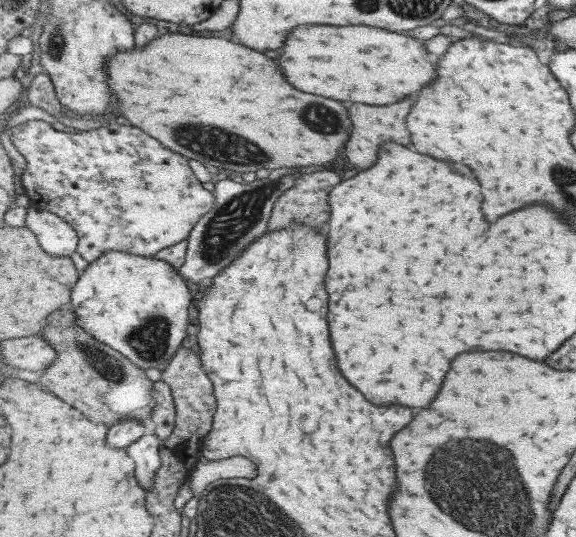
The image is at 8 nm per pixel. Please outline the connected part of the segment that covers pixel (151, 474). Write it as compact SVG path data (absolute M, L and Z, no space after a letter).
M150 429L148 434L136 440L136 444L128 448L128 454L134 458L136 468L138 468L138 480L146 491L154 488L156 472L161 468L162 442L163 440Z

